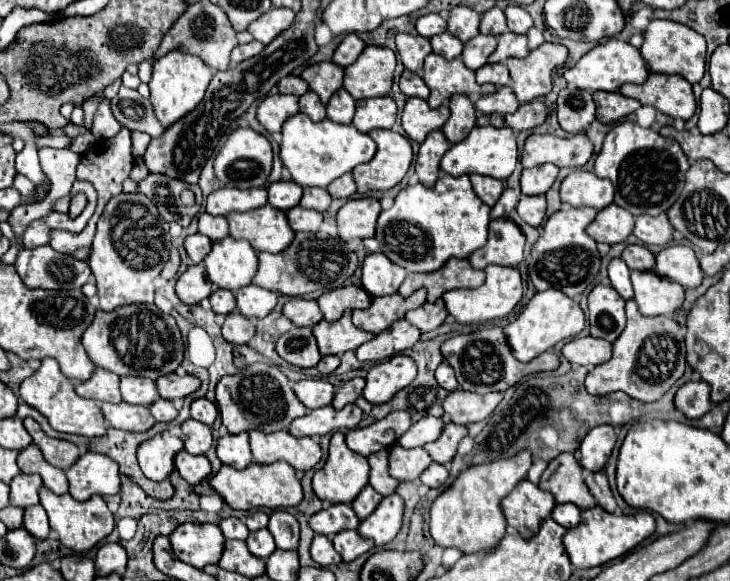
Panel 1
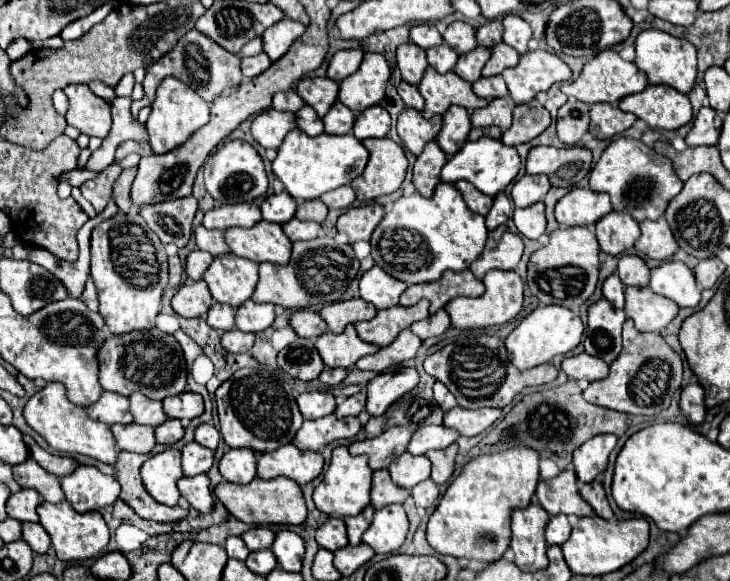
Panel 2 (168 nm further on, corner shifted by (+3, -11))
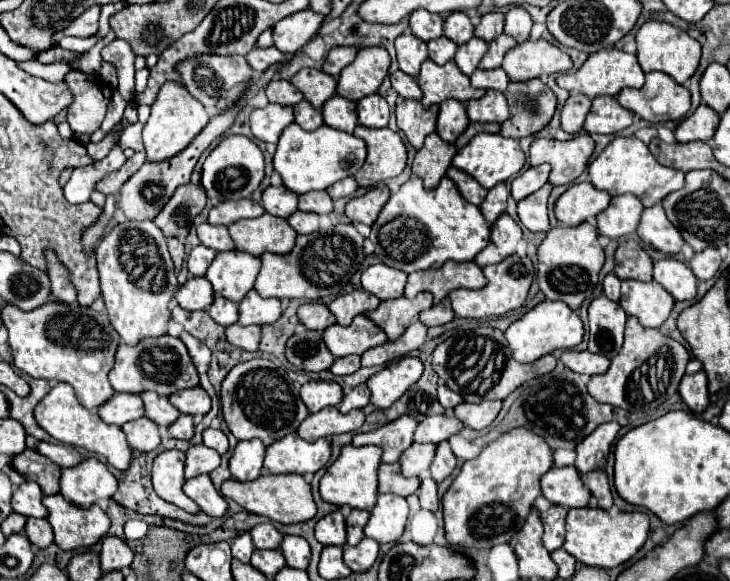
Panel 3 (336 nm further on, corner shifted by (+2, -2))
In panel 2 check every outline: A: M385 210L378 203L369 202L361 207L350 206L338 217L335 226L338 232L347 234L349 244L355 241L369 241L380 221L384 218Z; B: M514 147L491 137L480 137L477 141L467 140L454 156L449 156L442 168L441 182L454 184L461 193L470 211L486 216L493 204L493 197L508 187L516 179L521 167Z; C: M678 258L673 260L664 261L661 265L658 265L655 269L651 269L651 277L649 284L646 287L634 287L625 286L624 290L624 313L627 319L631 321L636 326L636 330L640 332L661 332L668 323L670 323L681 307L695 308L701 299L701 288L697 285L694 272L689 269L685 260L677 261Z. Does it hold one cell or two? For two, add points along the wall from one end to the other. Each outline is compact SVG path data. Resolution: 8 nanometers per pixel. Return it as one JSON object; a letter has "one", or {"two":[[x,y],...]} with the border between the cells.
{"A":"one","B":{"two":[[453,183],[460,179],[468,180],[492,198]]},"C":{"two":[[646,286],[649,286],[659,294],[667,296],[680,307]]}}

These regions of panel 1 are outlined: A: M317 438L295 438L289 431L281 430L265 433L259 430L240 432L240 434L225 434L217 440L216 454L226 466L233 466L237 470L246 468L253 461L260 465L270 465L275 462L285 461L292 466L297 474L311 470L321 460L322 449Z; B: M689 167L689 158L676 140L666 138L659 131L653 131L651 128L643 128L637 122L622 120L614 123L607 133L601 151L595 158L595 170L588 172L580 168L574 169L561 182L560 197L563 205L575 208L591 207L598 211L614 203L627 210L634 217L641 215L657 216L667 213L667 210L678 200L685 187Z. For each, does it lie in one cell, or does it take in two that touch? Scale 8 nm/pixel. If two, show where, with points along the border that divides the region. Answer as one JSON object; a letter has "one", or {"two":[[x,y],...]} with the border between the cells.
{"A":{"two":[[248,433],[250,451],[254,460]]},"B":{"two":[[593,172],[600,177],[606,178],[612,184],[614,202]]}}

